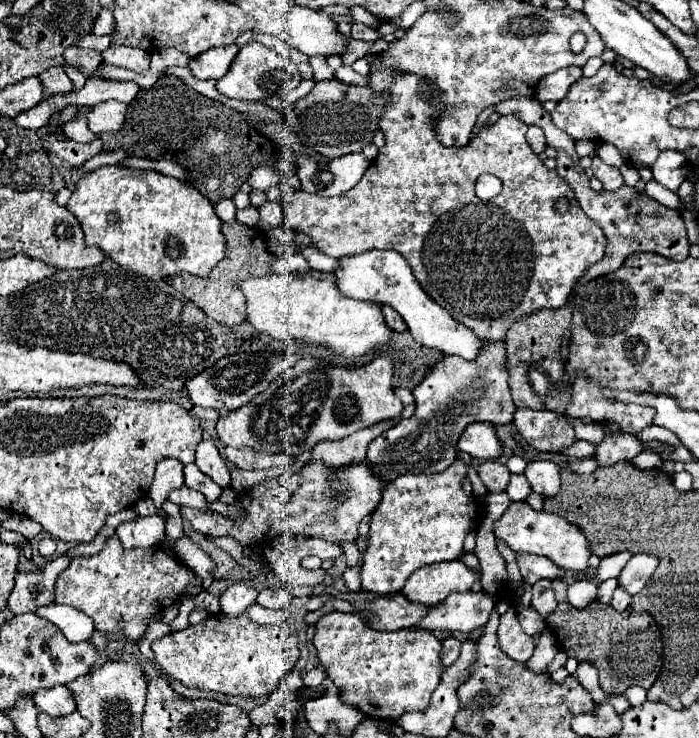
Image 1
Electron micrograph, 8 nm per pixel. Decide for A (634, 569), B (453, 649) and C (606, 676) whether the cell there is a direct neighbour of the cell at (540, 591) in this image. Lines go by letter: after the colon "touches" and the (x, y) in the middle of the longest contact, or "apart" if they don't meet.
A: apart
B: apart
C: touches (555, 607)

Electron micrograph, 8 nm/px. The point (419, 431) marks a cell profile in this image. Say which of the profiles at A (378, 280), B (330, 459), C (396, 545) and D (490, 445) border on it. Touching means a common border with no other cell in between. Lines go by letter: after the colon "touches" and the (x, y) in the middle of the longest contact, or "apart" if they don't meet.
A: touches (467, 359)
B: touches (379, 435)
C: touches (420, 471)
D: touches (470, 424)

